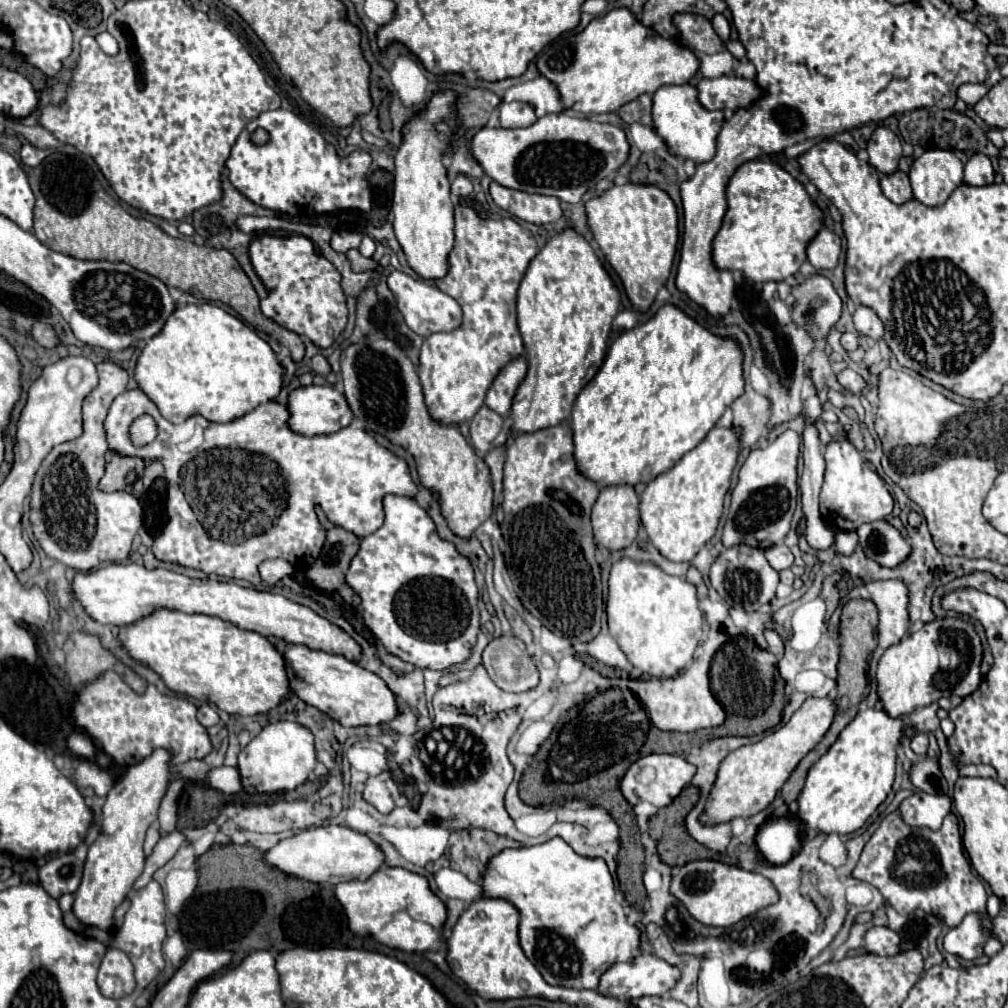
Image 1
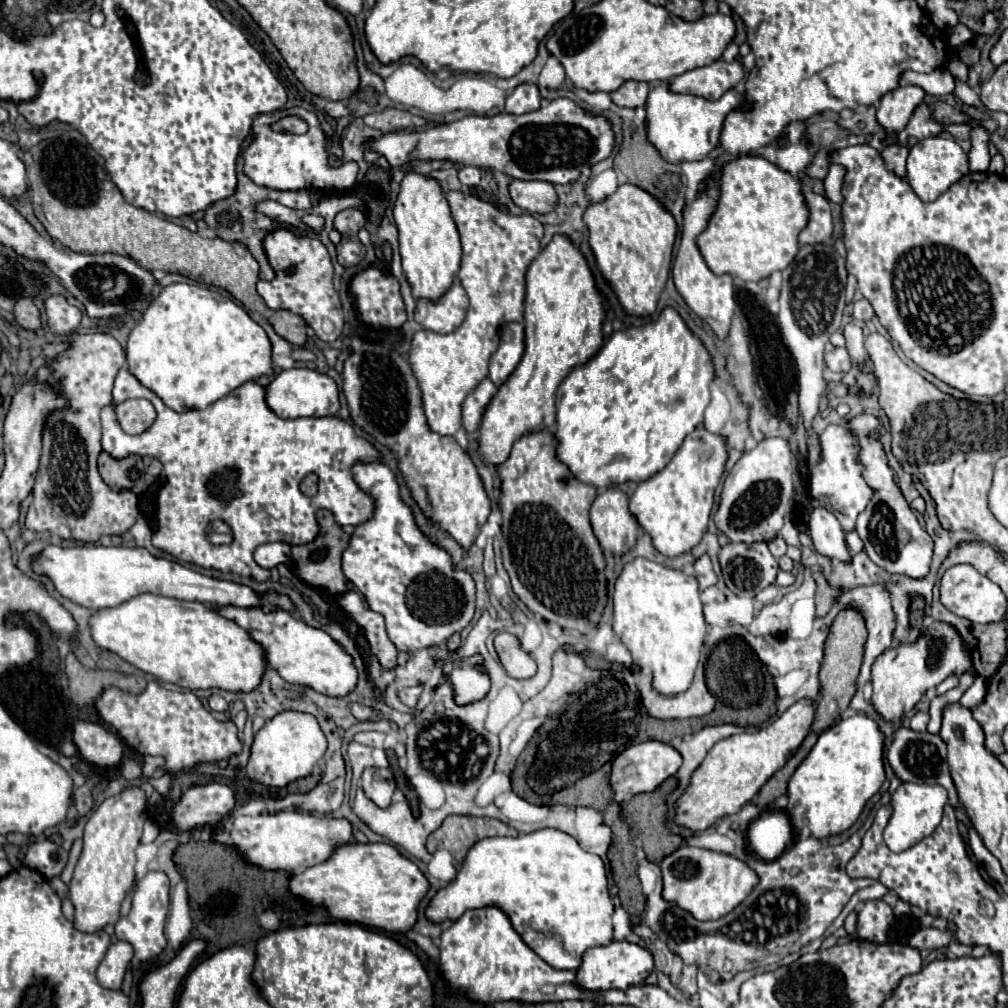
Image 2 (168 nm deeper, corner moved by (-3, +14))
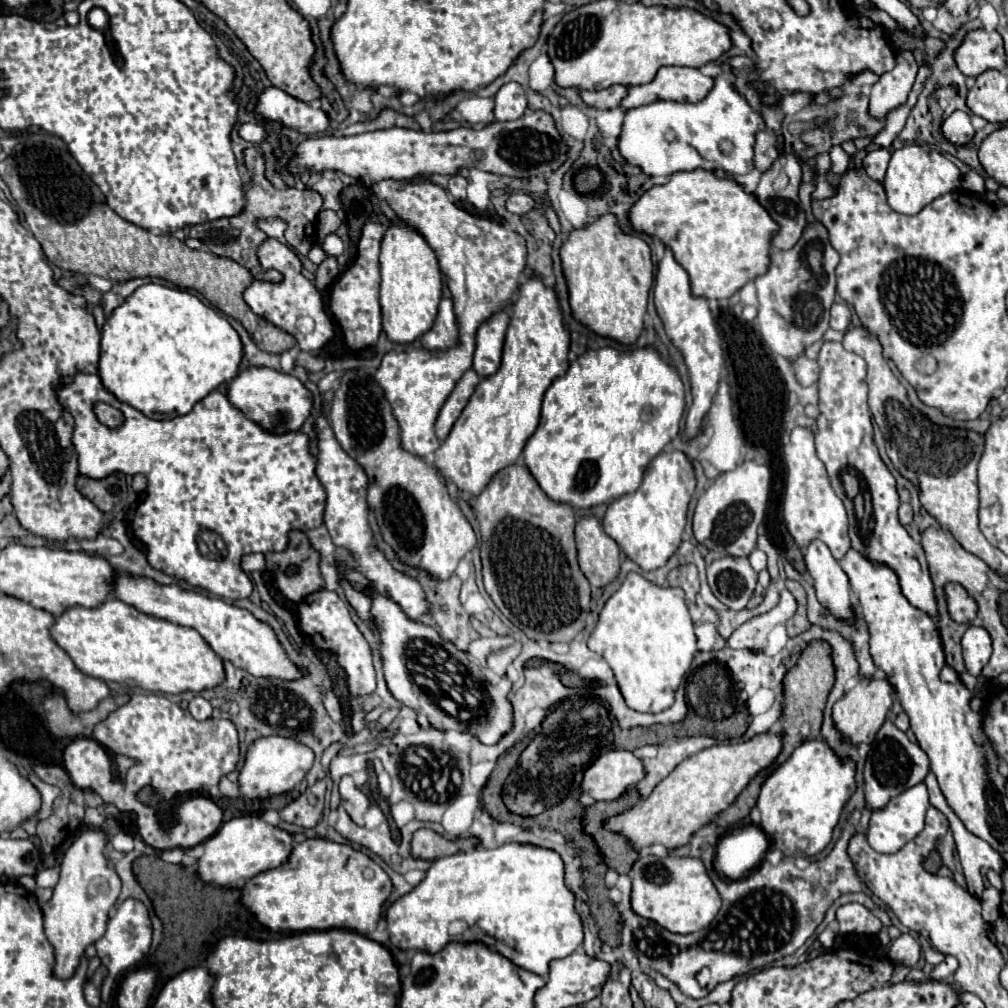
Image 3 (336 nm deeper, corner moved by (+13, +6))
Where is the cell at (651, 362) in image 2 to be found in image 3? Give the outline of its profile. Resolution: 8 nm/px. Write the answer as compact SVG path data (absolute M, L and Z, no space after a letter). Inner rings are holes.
M600 348L596 352L586 352L582 356L578 356L566 370L564 376L556 378L550 388L546 390L544 394L544 402L542 402L542 416L540 416L540 424L536 428L536 432L528 438L526 446L524 446L524 466L530 470L530 474L536 478L536 482L540 484L540 488L544 490L544 494L548 498L552 498L554 502L564 502L572 508L580 508L580 510L588 510L592 506L598 506L598 504L608 504L628 492L634 492L640 482L642 482L642 474L648 466L648 462L658 456L662 452L662 448L674 438L678 436L678 430L680 430L680 420L682 420L682 414L684 414L684 386L682 386L682 380L680 376L676 374L676 370L672 366L668 366L654 348L642 348L642 350L632 350L632 352L616 352L614 348Z

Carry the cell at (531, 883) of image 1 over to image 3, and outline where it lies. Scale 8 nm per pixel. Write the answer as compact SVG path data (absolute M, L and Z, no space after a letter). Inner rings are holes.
M504 844L494 850L474 848L434 860L422 882L388 906L386 932L392 946L400 950L422 950L436 954L448 944L448 926L454 920L466 920L470 926L478 926L494 942L492 948L498 954L542 978L548 976L550 960L570 956L582 948L584 940L582 920L574 910L574 894L564 884L564 864L560 856L552 850L530 844Z

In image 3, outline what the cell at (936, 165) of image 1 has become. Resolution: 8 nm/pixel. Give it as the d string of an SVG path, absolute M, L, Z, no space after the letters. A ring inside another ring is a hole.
M906 144L904 148L892 152L882 184L892 210L900 214L918 214L926 204L930 204L938 196L960 188L960 170L946 156L942 156L930 146Z

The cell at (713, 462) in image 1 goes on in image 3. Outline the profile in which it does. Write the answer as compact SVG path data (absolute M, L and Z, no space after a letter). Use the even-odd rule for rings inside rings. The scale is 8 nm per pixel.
M674 450L658 454L646 468L642 484L636 492L624 494L608 504L604 516L604 532L622 548L622 552L636 562L644 572L662 568L676 552L686 526L688 502L694 492L696 478L690 460Z

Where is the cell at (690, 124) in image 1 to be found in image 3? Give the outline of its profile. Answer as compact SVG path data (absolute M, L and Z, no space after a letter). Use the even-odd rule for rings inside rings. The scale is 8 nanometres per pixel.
M724 62L722 64L722 72L714 78L714 86L708 92L708 96L696 104L690 102L672 102L672 100L656 100L652 104L640 106L640 108L632 108L626 112L624 118L624 126L622 126L622 134L618 138L618 150L624 156L624 160L632 166L638 166L644 174L648 176L670 176L674 172L682 172L682 170L710 170L710 172L724 172L728 176L736 176L736 174L748 174L750 170L754 170L754 142L756 142L756 134L762 132L766 128L764 118L748 104L746 96L734 86L736 76L734 76L734 68ZM666 130L674 130L678 134L678 142L676 144L668 144L664 134ZM722 140L730 140L732 142L732 152L726 154L720 148Z

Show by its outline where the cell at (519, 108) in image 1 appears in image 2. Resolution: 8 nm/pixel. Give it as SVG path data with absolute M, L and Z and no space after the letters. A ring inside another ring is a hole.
M520 84L510 96L506 96L508 114L526 114L540 108L540 92L536 86Z

